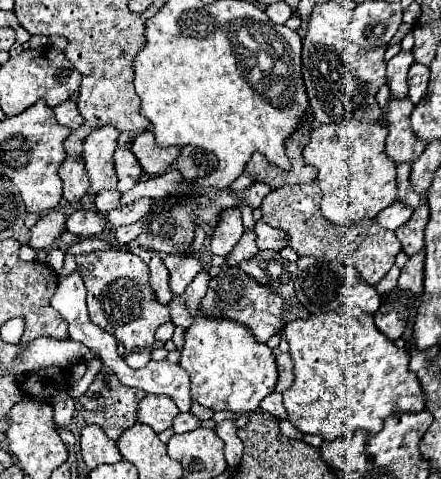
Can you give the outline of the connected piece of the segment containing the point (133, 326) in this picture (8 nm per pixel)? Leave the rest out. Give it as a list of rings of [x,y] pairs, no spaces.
[[[106,249],[76,255],[76,263],[88,289],[90,321],[122,341],[126,351],[152,347],[156,329],[172,319],[168,305],[158,303],[148,283],[148,267],[144,261],[124,249]]]

